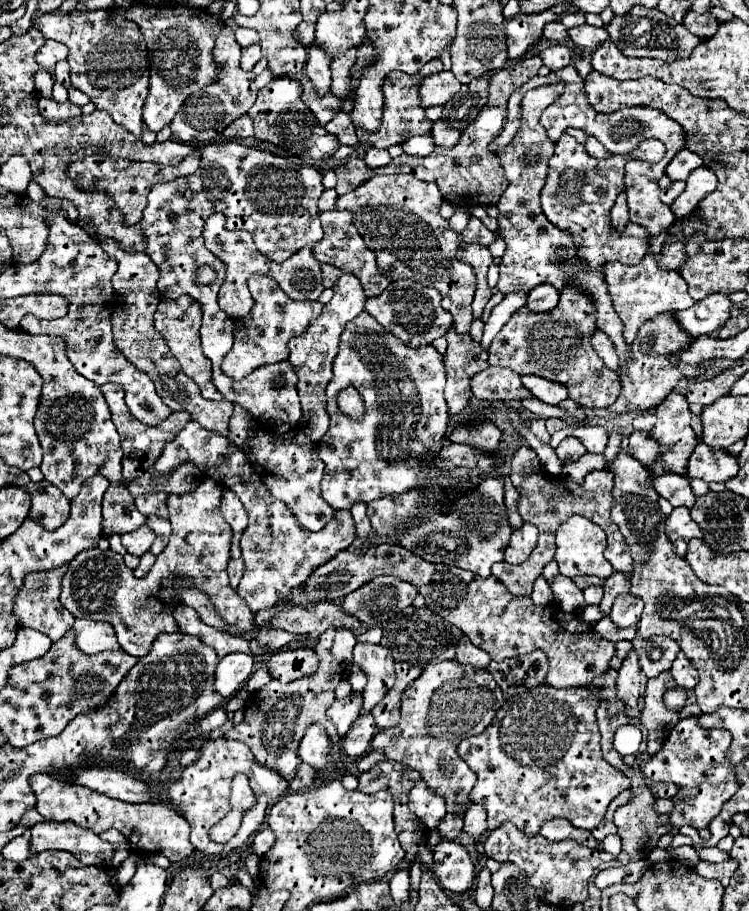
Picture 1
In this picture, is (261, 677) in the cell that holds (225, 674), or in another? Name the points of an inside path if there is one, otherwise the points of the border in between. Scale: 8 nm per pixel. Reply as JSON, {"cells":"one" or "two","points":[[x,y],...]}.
{"cells":"two","points":[[246,687],[249,678],[253,675],[253,672],[255,672],[257,667]]}

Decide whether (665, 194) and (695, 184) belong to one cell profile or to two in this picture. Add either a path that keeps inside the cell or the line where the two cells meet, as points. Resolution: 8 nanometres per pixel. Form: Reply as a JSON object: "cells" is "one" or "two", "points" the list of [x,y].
{"cells":"two","points":[[670,206],[673,202],[675,202],[676,197],[679,197],[680,193],[682,193],[682,191],[684,191],[684,189],[686,188],[685,182]]}

